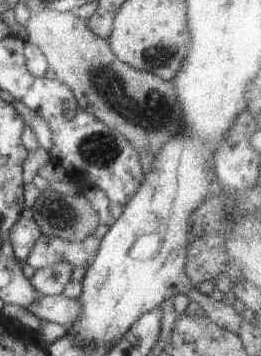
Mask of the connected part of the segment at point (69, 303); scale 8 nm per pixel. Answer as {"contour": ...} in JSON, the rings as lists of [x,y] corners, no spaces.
{"contour":[[[62,293],[59,295],[40,296],[33,301],[27,310],[41,321],[56,323],[66,328],[73,325],[81,313],[79,299],[69,299]]]}

